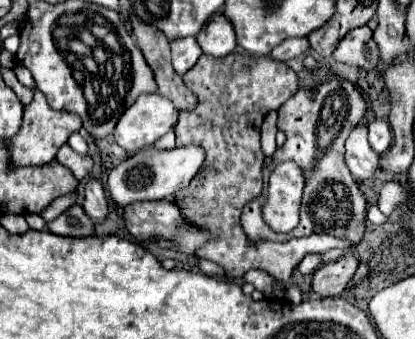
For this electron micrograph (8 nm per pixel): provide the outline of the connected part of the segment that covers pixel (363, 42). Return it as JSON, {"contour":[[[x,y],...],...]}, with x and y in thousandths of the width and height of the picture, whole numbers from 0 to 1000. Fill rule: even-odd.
{"contour":[[[882,74],[839,91],[834,109],[814,127],[800,168],[819,186],[839,186],[877,209],[892,209],[916,186],[911,133],[901,127],[896,91]]]}

